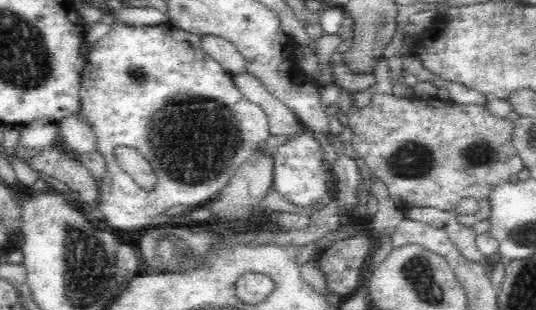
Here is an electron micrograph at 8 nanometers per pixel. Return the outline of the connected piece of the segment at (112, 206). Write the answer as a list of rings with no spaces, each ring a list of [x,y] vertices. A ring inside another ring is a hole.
[[[170,21],[152,27],[112,23],[110,31],[86,55],[80,109],[76,113],[92,127],[96,153],[102,155],[106,163],[106,175],[100,181],[100,201],[90,215],[90,221],[110,231],[144,231],[154,217],[164,215],[170,207],[184,205],[184,209],[190,209],[208,203],[222,193],[234,173],[270,137],[266,111],[240,93],[234,75],[204,51],[200,35],[182,31]],[[116,147],[134,147],[146,157],[158,179],[154,189],[142,189],[126,171],[122,171],[114,157]]]

